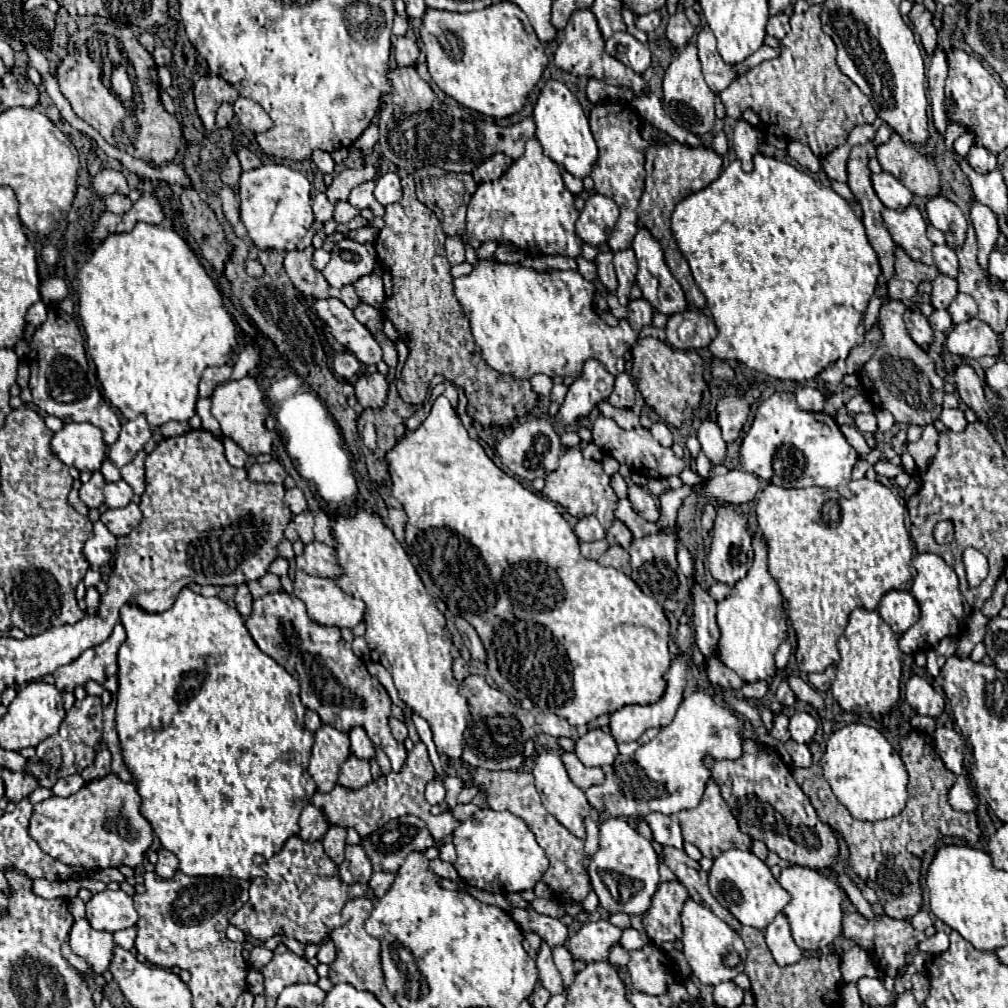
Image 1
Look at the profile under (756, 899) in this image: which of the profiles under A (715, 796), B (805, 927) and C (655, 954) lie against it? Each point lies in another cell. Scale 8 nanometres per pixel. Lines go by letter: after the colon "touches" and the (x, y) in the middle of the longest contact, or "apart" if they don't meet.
A: touches (732, 848)
B: touches (787, 892)
C: apart

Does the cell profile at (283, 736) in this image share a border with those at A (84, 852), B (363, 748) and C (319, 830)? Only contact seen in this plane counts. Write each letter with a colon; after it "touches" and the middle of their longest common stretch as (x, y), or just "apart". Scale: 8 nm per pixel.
A: touches (140, 810)
B: apart
C: touches (300, 816)

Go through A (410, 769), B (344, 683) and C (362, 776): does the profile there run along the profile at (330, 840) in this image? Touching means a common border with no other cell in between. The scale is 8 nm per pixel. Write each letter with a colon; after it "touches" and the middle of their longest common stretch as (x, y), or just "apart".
A: touches (338, 825)
B: apart
C: apart

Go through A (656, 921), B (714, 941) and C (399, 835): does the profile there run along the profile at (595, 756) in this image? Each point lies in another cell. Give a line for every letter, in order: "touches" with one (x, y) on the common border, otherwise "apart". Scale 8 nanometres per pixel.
A: apart
B: apart
C: apart

